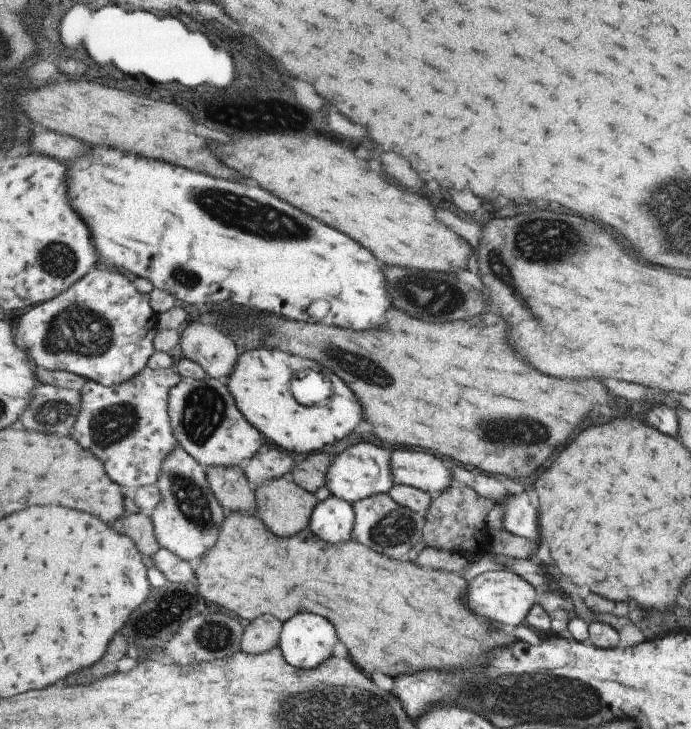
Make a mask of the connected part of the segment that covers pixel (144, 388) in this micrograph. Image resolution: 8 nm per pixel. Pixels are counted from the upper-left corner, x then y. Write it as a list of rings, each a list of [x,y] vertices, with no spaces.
[[[147,367],[125,384],[108,387],[88,381],[79,390],[83,404],[71,436],[100,458],[109,478],[128,492],[155,485],[159,474],[172,463],[167,461],[169,454],[180,446],[169,416],[169,392],[179,382],[183,382],[183,377],[176,368],[153,370]]]

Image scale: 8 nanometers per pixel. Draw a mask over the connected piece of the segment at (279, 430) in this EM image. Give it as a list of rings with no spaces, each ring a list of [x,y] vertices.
[[[259,348],[247,350],[239,356],[235,372],[229,376],[228,386],[235,398],[237,408],[245,415],[253,426],[256,426],[265,438],[293,455],[305,455],[320,452],[325,446],[333,446],[353,432],[365,428],[363,422],[363,404],[351,390],[351,386],[339,378],[333,370],[323,368],[323,372],[335,384],[333,396],[323,402],[323,406],[305,406],[295,402],[291,392],[291,378],[295,372],[303,369],[319,371],[320,368],[313,360],[299,358],[287,354],[283,350]]]

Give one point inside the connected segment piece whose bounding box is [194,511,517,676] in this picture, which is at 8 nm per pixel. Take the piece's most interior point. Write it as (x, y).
(419, 614)

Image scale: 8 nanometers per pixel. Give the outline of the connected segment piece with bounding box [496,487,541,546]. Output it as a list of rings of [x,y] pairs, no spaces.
[[[519,488],[515,494],[505,502],[505,504],[496,504],[503,506],[507,510],[507,514],[502,518],[502,526],[509,532],[527,538],[531,542],[535,542],[537,546],[541,546],[539,540],[539,510],[531,504],[531,498],[527,492],[523,492],[525,488]]]

